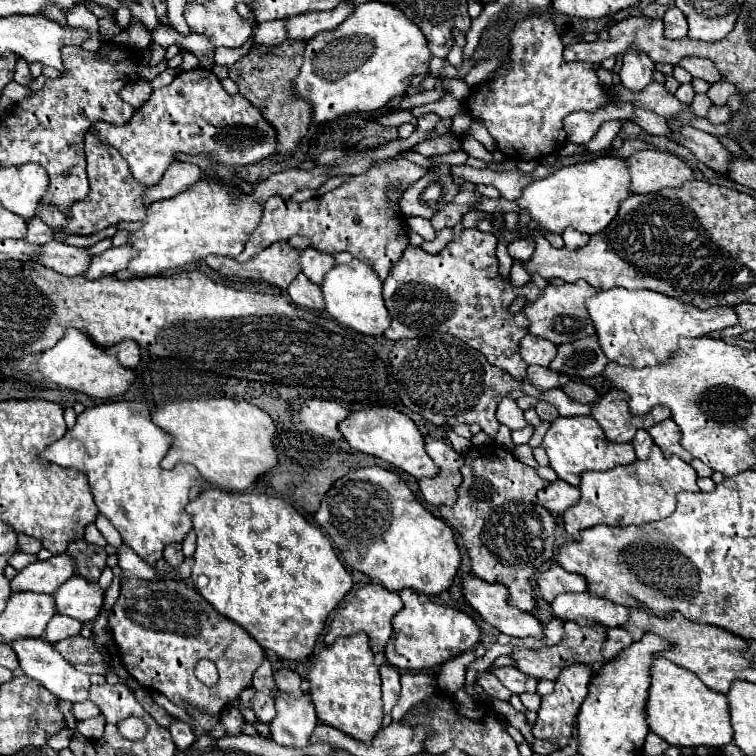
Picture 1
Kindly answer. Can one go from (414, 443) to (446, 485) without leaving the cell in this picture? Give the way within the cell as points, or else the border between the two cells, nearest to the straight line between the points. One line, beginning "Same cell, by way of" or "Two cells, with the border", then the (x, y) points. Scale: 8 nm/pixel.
Two cells, with the border (419, 480), (434, 478), (439, 473), (438, 465), (432, 461), (432, 458), (426, 451), (425, 442)

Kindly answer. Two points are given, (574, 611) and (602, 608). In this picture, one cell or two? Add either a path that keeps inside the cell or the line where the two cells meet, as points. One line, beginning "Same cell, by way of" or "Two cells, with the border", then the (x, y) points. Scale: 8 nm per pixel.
Same cell, by way of (588, 611)

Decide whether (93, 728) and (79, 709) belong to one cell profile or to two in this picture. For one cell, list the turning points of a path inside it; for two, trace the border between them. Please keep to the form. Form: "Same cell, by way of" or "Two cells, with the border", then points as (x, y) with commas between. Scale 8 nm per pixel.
Two cells, with the border (78, 721), (88, 720), (92, 717), (97, 717), (101, 714)

